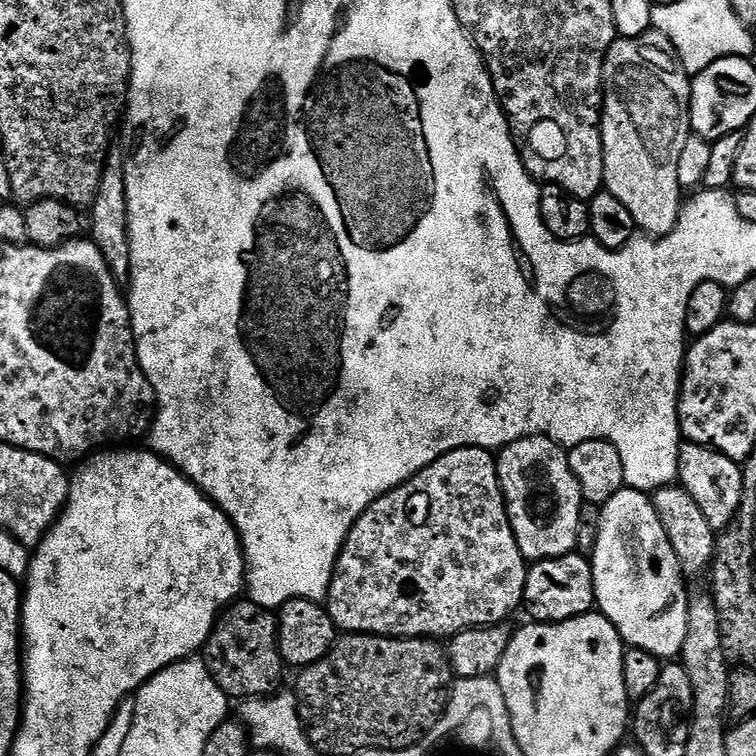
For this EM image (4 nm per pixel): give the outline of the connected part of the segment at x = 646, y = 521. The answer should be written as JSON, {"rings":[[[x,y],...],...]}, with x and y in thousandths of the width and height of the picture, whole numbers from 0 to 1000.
{"rings":[[[829,643],[821,646],[812,659],[807,659],[794,673],[794,700],[790,704],[788,725],[780,737],[783,742],[783,758],[786,759],[786,780],[788,782],[787,803],[798,812],[802,819],[817,833],[820,845],[827,853],[837,857],[848,857],[860,865],[872,868],[874,874],[884,876],[890,870],[898,869],[905,861],[907,849],[907,833],[910,832],[910,790],[911,779],[905,779],[907,763],[897,749],[897,738],[892,733],[892,722],[886,722],[886,712],[881,712],[881,701],[876,701],[876,690],[865,675],[858,652],[845,651]]]}

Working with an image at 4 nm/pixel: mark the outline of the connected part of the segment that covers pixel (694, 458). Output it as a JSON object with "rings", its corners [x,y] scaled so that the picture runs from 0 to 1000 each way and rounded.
{"rings":[[[905,585],[899,589],[897,622],[899,623],[898,644],[906,646],[913,659],[923,664],[923,675],[929,675],[934,690],[939,690],[947,705],[959,702],[979,676],[984,647],[984,626],[980,615],[972,608],[960,606],[944,593],[930,593],[927,587]]]}

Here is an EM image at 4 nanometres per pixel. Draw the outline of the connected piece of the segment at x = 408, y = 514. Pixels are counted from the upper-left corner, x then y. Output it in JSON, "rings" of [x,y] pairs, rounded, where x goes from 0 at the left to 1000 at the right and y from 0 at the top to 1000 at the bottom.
{"rings":[[[607,593],[579,606],[569,616],[563,616],[550,630],[542,631],[534,640],[526,642],[520,651],[500,659],[468,690],[463,706],[450,729],[439,769],[434,776],[431,803],[437,817],[446,832],[455,839],[481,836],[485,841],[526,841],[542,844],[597,844],[606,836],[619,831],[644,831],[647,825],[665,825],[681,804],[693,798],[696,765],[700,747],[685,728],[685,717],[680,712],[680,701],[672,689],[672,676],[667,668],[667,655],[661,647],[661,634],[656,626],[656,603],[643,593]]]}

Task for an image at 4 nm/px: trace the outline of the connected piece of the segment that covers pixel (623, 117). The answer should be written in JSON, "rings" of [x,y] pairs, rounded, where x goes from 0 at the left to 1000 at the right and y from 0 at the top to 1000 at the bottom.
{"rings":[[[858,40],[851,42],[848,48],[839,50],[816,50],[807,61],[807,66],[799,78],[799,108],[796,112],[796,152],[794,155],[794,181],[799,194],[799,249],[833,278],[833,288],[839,288],[843,303],[848,308],[856,310],[864,315],[872,315],[886,310],[899,287],[902,274],[902,250],[897,241],[897,209],[902,204],[902,197],[907,193],[911,180],[917,179],[914,164],[914,122],[915,106],[913,98],[899,86],[894,77],[894,70],[889,57],[873,42]]]}

